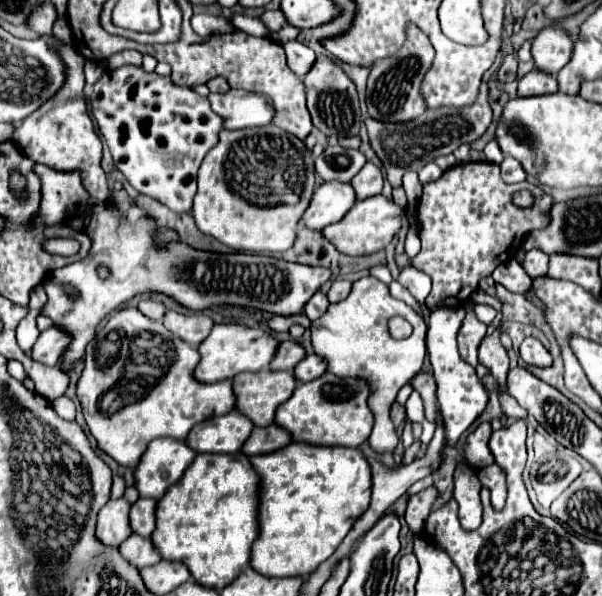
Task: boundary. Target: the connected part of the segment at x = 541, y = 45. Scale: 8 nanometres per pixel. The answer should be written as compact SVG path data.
M557 25L539 31L531 47L535 67L553 77L559 73L561 67L567 65L571 51L573 51L571 37Z

